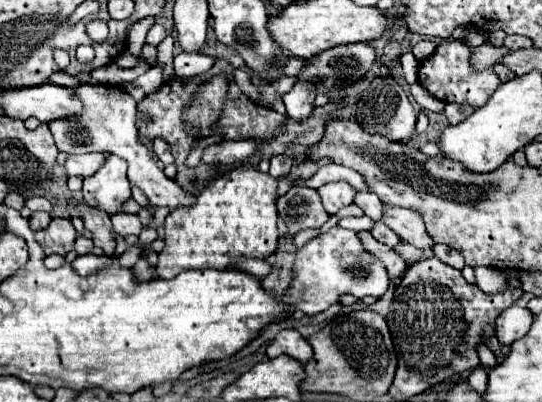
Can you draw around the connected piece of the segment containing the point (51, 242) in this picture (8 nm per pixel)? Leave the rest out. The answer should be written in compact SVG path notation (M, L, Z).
M55 218L51 220L51 224L45 230L35 232L35 240L41 244L43 252L49 254L59 254L59 256L67 256L73 250L77 232L71 224L71 220L65 218Z

